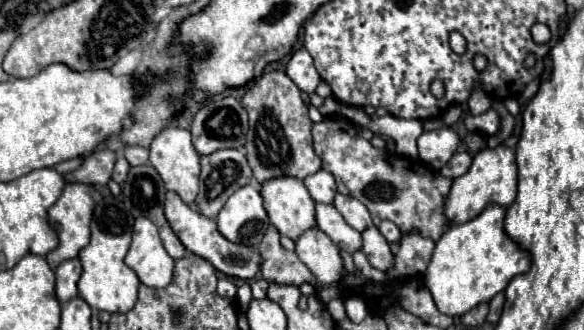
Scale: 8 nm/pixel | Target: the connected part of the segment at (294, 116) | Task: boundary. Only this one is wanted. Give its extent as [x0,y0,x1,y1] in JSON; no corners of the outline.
[241,72,321,184]

